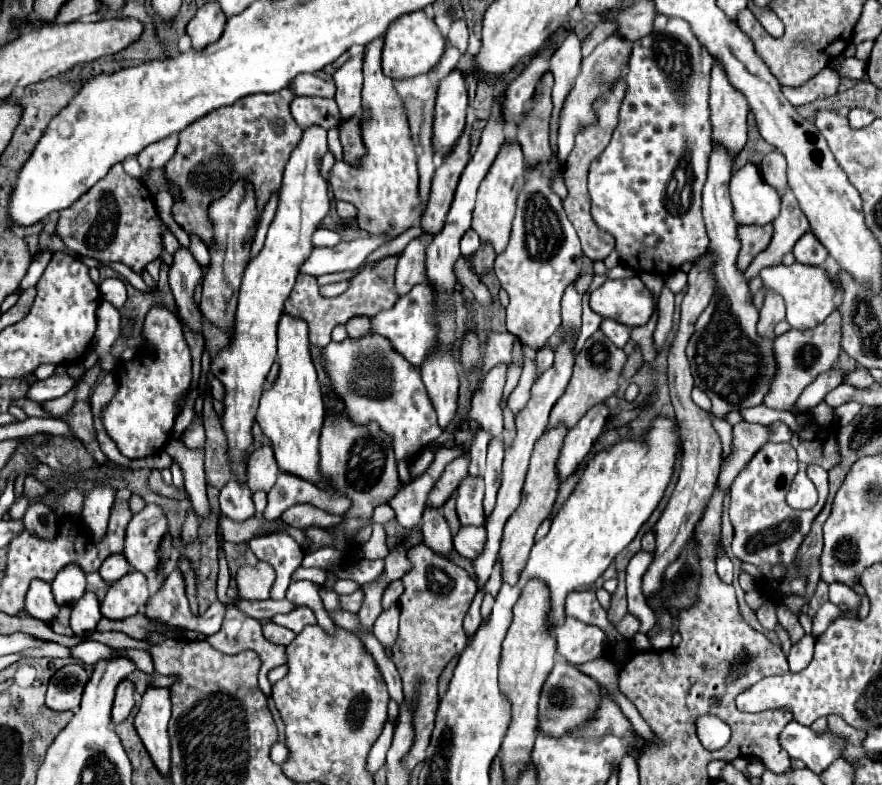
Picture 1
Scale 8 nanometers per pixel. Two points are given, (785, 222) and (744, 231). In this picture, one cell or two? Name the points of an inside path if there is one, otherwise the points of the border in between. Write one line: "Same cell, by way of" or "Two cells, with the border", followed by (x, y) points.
Two cells, with the border (744, 271), (751, 265), (751, 262), (761, 252), (764, 252), (769, 247), (774, 232), (774, 226), (772, 225), (772, 223)

